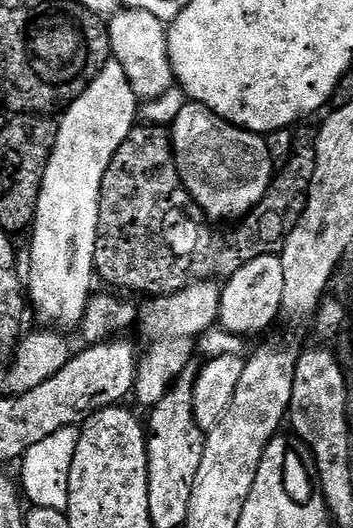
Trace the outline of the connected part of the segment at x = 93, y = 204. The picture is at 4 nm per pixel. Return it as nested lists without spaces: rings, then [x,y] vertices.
[[[115,59],[107,61],[100,74],[94,79],[94,83],[90,83],[90,87],[86,87],[84,94],[73,105],[63,110],[59,118],[54,151],[48,160],[42,179],[42,191],[38,195],[36,220],[30,226],[32,246],[28,249],[28,273],[26,269],[26,293],[30,298],[31,308],[33,305],[37,315],[44,320],[41,322],[49,326],[79,326],[83,322],[88,298],[94,293],[94,288],[92,289],[96,271],[94,243],[98,235],[102,179],[106,175],[106,167],[110,167],[110,159],[114,159],[118,147],[122,147],[122,143],[137,124],[136,96],[130,87],[130,79],[126,79],[126,71],[122,71],[122,67]]]

